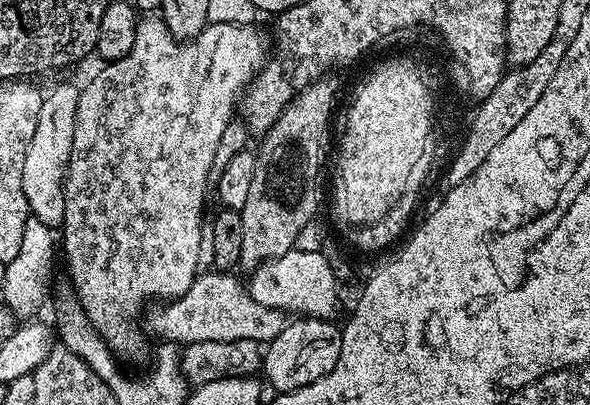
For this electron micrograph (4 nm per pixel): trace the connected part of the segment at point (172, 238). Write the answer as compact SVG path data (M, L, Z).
M159 16L138 17L135 44L131 44L131 52L127 52L127 56L122 58L106 61L105 67L86 86L80 87L81 95L75 112L75 140L71 140L69 167L65 173L65 262L69 265L69 278L73 281L69 282L81 302L82 311L118 359L133 358L145 346L146 335L137 331L137 322L133 319L140 312L141 305L152 298L172 300L183 296L183 292L191 288L198 276L197 265L201 262L201 246L203 250L201 209L205 206L205 189L210 189L211 186L209 173L215 160L215 148L219 148L223 128L227 128L227 124L234 121L243 91L265 65L267 57L267 42L265 46L264 36L255 27L253 24L240 26L210 22L203 28L203 32L199 32L199 36L179 40Z

